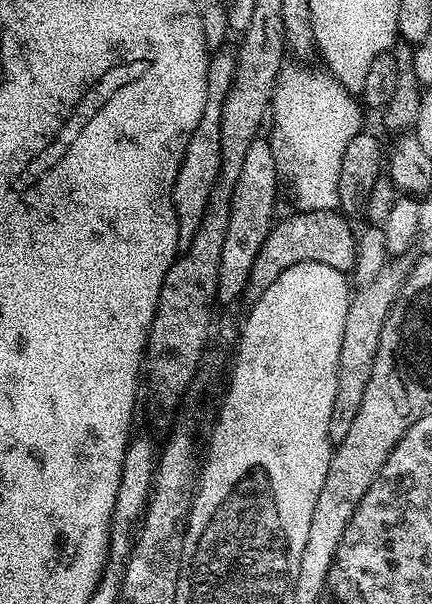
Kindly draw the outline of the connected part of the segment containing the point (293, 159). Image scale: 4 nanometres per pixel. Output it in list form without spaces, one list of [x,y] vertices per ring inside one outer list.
[[[283,65],[280,75],[277,76],[277,84],[274,87],[273,102],[271,104],[270,120],[274,122],[270,148],[279,175],[288,180],[296,200],[299,211],[328,211],[336,210],[339,204],[339,182],[341,163],[344,158],[345,147],[355,137],[356,133],[363,131],[361,103],[353,93],[345,87],[329,72],[320,69],[312,70],[310,66]]]

